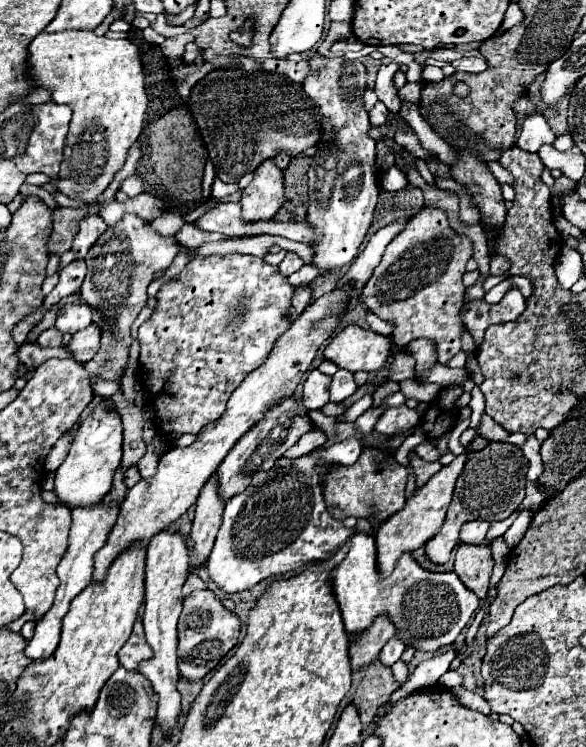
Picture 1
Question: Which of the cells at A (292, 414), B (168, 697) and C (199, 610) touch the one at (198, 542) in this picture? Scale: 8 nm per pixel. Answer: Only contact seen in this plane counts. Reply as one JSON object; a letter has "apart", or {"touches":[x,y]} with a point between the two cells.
{"A":{"touches":[216,489]},"B":{"touches":[189,549]},"C":"apart"}

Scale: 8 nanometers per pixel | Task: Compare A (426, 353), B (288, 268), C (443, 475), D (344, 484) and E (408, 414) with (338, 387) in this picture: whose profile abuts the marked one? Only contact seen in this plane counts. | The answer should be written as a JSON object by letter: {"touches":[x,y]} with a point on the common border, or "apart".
{"A":"apart","B":"apart","C":"apart","D":"apart","E":"apart"}

